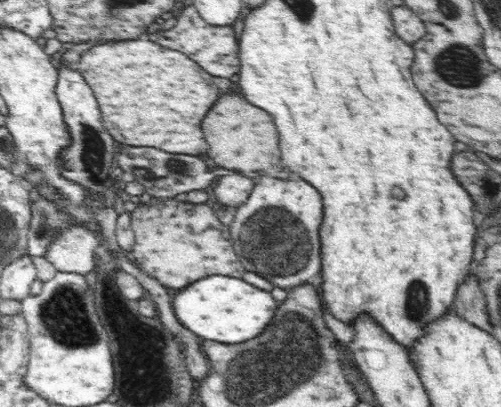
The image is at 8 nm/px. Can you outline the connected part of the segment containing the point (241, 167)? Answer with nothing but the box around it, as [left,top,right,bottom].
[203,93,292,180]

